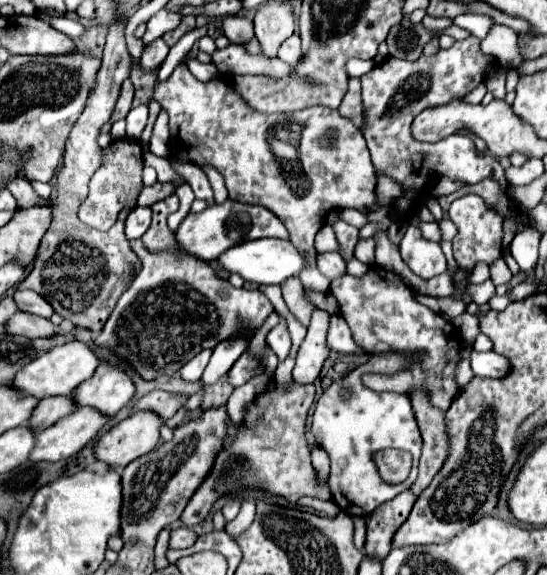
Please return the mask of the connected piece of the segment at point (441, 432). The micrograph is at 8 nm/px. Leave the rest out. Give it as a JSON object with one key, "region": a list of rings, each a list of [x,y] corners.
{"region":[[[414,391],[412,395],[412,407],[418,419],[418,427],[424,439],[422,457],[420,457],[420,473],[412,487],[412,491],[420,493],[432,477],[440,471],[444,457],[448,453],[448,437],[446,437],[446,425],[444,425],[444,413],[430,407],[426,401],[426,395]]]}

